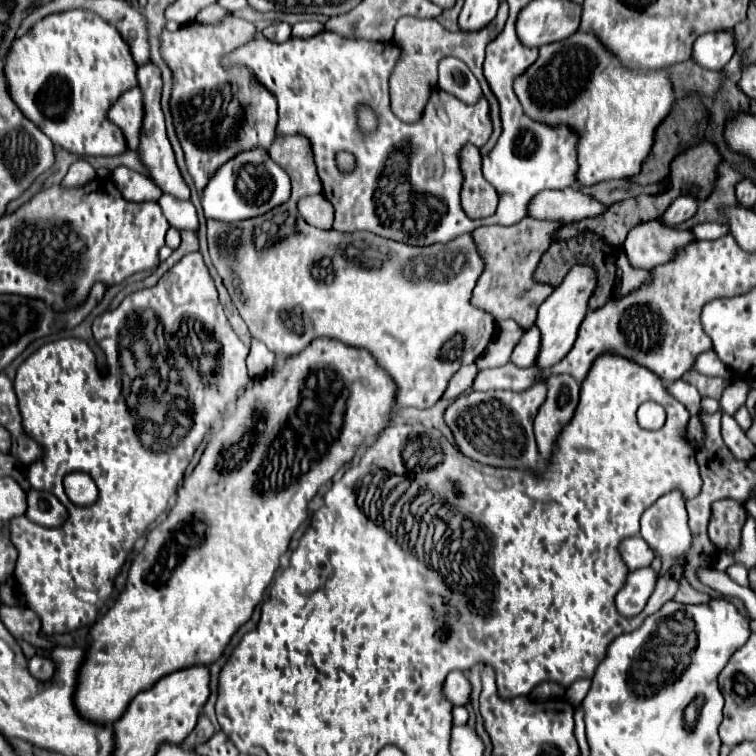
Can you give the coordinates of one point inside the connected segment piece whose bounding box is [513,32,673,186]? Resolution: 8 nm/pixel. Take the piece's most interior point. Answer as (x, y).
(614, 111)

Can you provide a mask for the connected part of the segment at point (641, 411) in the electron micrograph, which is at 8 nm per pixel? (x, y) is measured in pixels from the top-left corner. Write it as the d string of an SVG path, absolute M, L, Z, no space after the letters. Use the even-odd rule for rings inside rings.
M657 402L643 403L637 410L637 421L641 426L661 426L661 406Z

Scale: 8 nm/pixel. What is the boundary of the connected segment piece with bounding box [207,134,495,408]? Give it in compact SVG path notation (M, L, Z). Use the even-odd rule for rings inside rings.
M301 134L279 138L283 138L279 142L287 142L285 138L295 138L295 166L283 164L289 170L293 186L291 200L263 216L241 222L207 220L207 240L213 266L223 278L235 308L249 326L251 336L261 340L277 356L295 356L303 352L315 338L333 338L351 348L363 348L397 384L397 406L433 406L441 398L449 378L463 364L471 364L483 354L495 330L493 318L469 304L471 290L483 268L477 250L473 248L473 240L469 240L469 234L465 234L451 240L449 244L409 248L371 232L333 230L333 206L321 194L309 196L323 190L315 170L309 138ZM297 208L309 224L297 214ZM257 238L263 238L261 250L257 248ZM403 272L415 272L415 278L409 280Z

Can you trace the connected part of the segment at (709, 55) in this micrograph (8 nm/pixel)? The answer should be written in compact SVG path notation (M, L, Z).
M705 32L693 44L693 62L707 70L723 70L735 54L735 38L731 32Z

